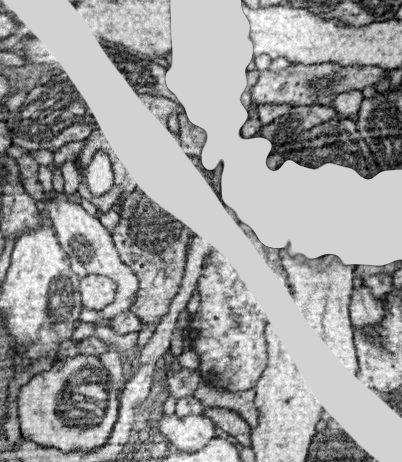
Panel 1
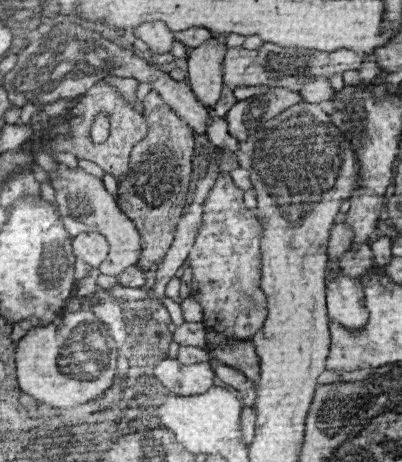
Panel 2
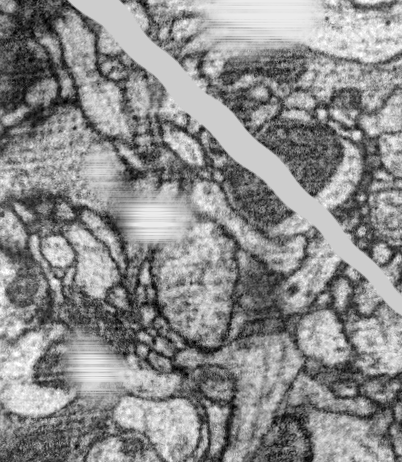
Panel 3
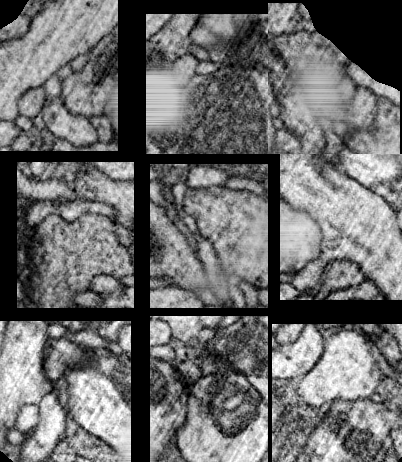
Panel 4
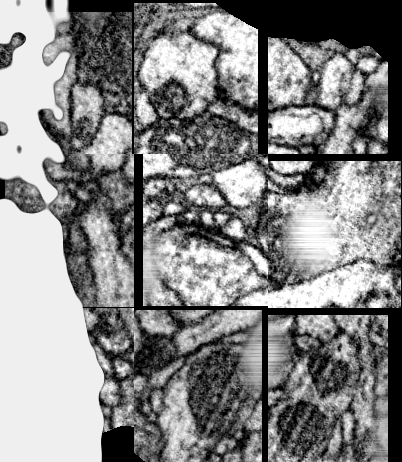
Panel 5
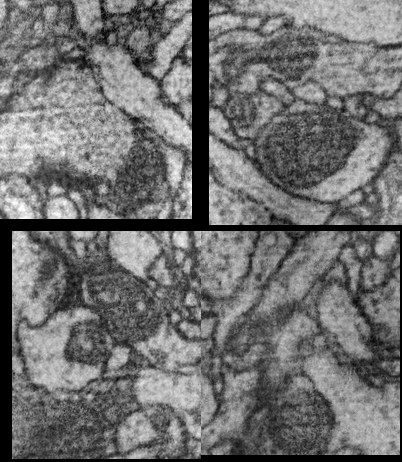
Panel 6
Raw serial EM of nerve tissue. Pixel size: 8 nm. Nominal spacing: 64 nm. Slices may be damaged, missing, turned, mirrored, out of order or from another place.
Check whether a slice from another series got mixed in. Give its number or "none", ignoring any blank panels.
none

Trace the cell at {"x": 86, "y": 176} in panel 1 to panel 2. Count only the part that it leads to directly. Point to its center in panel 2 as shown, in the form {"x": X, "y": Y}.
{"x": 100, "y": 130}

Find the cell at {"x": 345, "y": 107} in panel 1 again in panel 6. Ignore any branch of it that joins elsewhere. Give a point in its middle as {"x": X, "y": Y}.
{"x": 312, "y": 91}

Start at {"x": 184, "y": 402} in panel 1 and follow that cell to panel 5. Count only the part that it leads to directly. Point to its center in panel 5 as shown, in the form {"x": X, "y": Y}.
{"x": 153, "y": 186}

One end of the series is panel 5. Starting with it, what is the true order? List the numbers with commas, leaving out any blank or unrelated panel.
5, 6, 3, 4, 2, 1

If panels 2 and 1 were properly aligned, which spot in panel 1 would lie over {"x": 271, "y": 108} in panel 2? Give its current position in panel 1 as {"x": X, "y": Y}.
{"x": 299, "y": 129}

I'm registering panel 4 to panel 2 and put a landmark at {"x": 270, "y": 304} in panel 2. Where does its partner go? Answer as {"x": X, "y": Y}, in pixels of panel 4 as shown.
{"x": 313, "y": 218}

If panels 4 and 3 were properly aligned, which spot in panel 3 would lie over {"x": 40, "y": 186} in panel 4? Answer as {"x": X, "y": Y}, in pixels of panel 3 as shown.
{"x": 97, "y": 80}

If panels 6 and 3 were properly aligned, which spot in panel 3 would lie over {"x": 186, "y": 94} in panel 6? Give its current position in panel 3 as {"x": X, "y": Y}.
{"x": 179, "y": 129}

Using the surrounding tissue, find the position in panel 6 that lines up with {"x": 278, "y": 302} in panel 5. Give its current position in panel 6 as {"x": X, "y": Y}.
{"x": 187, "y": 146}

